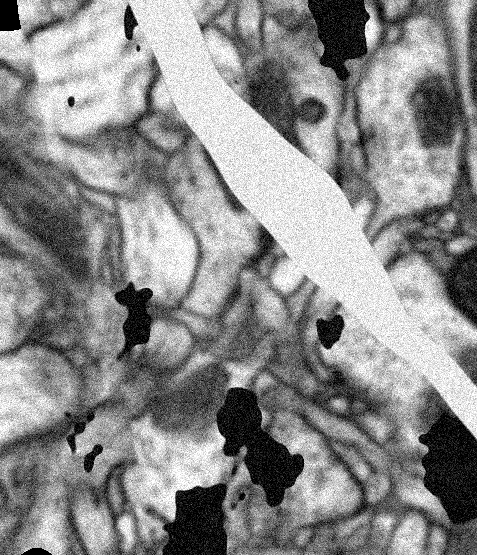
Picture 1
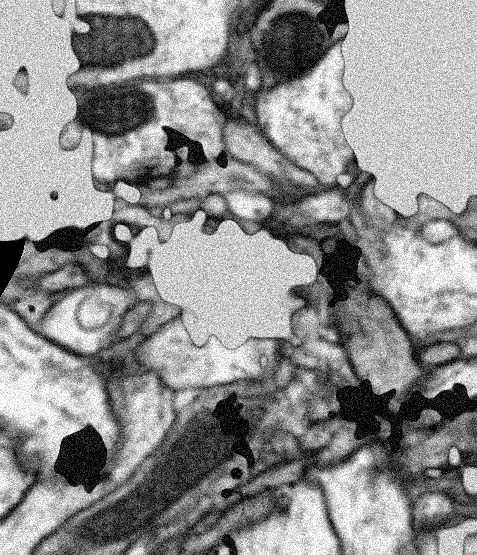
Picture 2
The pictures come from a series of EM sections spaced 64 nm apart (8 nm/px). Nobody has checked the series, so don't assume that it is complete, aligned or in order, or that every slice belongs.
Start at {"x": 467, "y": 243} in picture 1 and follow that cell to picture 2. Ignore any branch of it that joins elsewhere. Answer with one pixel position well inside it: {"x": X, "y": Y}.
{"x": 254, "y": 79}

